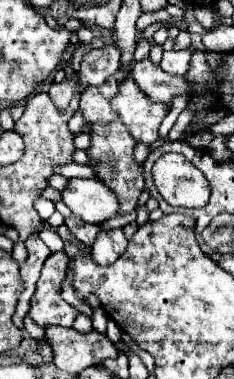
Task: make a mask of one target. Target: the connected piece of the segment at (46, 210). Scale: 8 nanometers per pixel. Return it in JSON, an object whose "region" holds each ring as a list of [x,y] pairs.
{"region":[[[43,197],[35,202],[35,209],[44,220],[47,220],[56,211],[55,204]]]}

